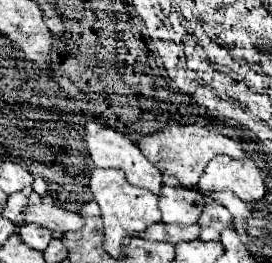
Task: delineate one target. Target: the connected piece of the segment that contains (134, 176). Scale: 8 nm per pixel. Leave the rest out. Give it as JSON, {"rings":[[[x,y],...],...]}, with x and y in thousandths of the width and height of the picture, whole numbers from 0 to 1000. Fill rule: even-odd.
{"rings":[[[327,460],[313,475],[313,529],[320,529],[320,574],[327,597],[342,605],[349,635],[408,635],[408,643],[445,643],[467,665],[467,688],[496,711],[526,711],[563,726],[570,741],[592,741],[599,719],[599,658],[592,643],[577,643],[555,612],[540,612],[540,597],[511,574],[511,559],[452,506],[408,490],[408,483],[379,483],[349,460]]]}

